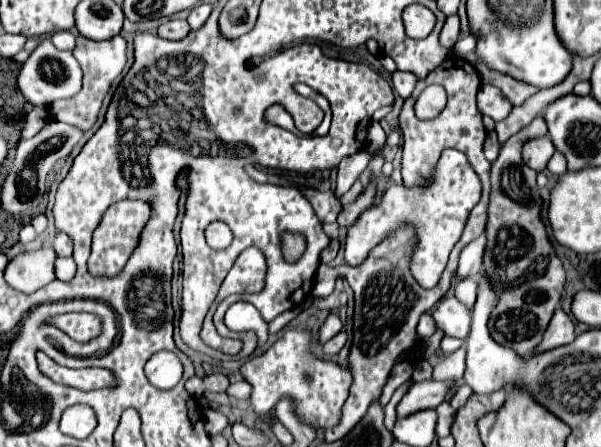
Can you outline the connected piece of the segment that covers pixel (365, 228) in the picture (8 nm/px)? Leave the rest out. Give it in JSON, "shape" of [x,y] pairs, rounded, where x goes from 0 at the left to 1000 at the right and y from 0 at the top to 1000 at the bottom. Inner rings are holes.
{"shape":[[[744,331],[737,336],[720,394],[707,398],[704,412],[677,421],[674,412],[654,412],[641,425],[634,447],[611,470],[604,470],[594,488],[594,595],[607,586],[617,559],[647,532],[661,510],[677,506],[691,519],[694,550],[684,568],[684,617],[704,644],[724,644],[740,595],[747,568],[760,537],[770,523],[777,488],[784,470],[800,447],[800,403],[787,371],[780,367],[777,349],[764,336]]]}

